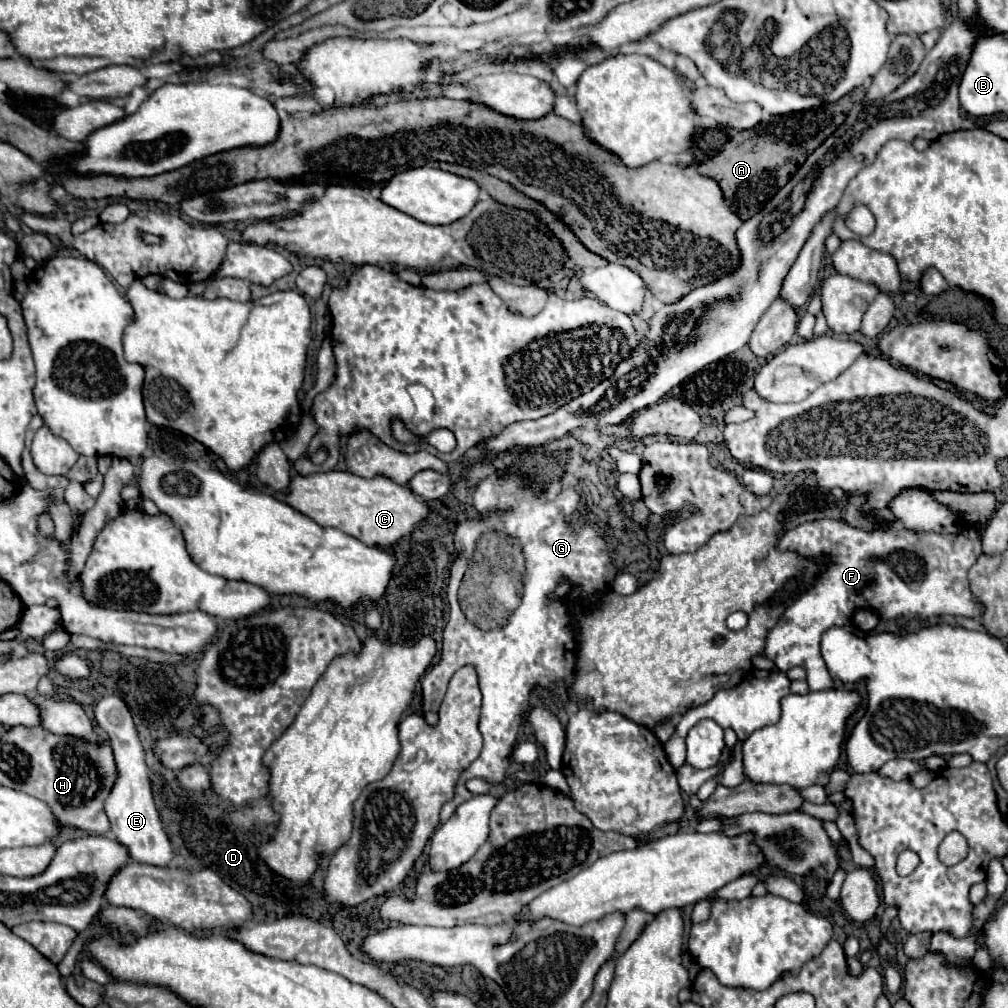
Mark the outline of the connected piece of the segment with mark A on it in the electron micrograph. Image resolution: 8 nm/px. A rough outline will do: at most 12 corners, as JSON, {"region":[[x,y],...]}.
{"region":[[863,98],[741,130],[701,174],[747,220]]}

